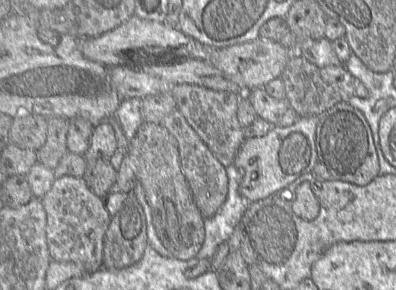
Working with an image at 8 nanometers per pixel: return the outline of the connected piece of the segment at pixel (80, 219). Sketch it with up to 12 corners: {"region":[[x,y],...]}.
{"region":[[83,177],[54,181],[41,202],[51,259],[103,267],[111,220]]}

